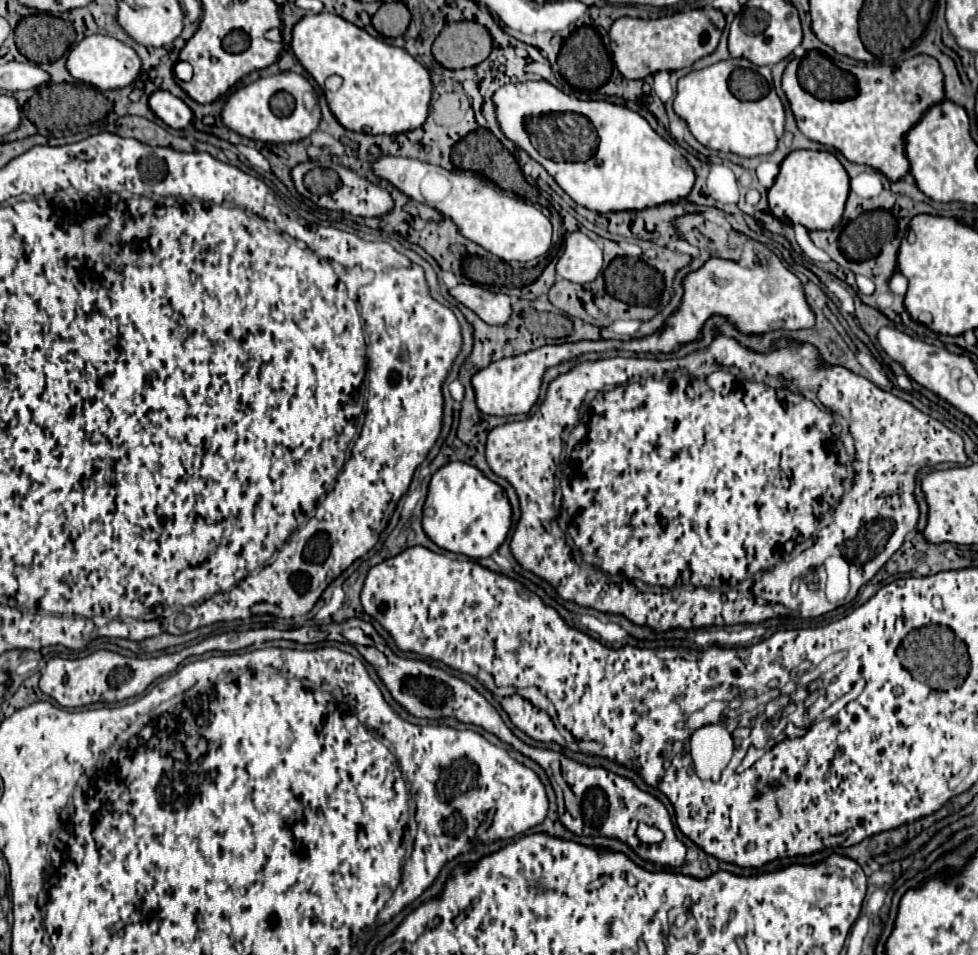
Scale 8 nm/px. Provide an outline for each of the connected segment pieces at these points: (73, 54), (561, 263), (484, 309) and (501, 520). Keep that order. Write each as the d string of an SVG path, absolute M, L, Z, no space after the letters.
M93 34L71 46L67 54L67 70L79 82L85 82L99 90L113 90L113 88L125 88L137 78L141 70L141 60L135 54L135 50L129 48L127 44L111 36Z
M571 232L565 238L565 250L555 266L557 274L569 282L593 282L603 270L601 248L581 232Z
M457 284L449 294L463 306L471 308L487 324L505 324L511 316L509 296L491 292L479 284Z
M447 462L429 482L423 506L423 530L443 550L485 558L493 554L511 528L511 504L505 490L467 462Z

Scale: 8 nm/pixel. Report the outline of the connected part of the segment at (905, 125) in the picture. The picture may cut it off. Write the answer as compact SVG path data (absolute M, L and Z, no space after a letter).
M919 54L903 60L899 66L862 62L853 66L841 64L841 68L857 80L857 94L847 100L819 100L805 92L797 78L800 62L800 58L794 57L787 64L781 80L799 130L809 140L839 150L849 162L873 166L883 172L887 180L903 178L909 172L909 162L905 158L905 134L919 122L929 106L945 98L939 62L931 56Z

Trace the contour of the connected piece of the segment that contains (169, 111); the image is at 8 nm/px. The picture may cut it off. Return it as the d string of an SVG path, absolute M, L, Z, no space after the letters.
M157 90L149 96L149 108L169 128L177 128L177 130L191 124L191 118L193 118L193 112L189 110L189 106L183 100L179 100L177 96L173 96L171 92L165 92L165 90Z

